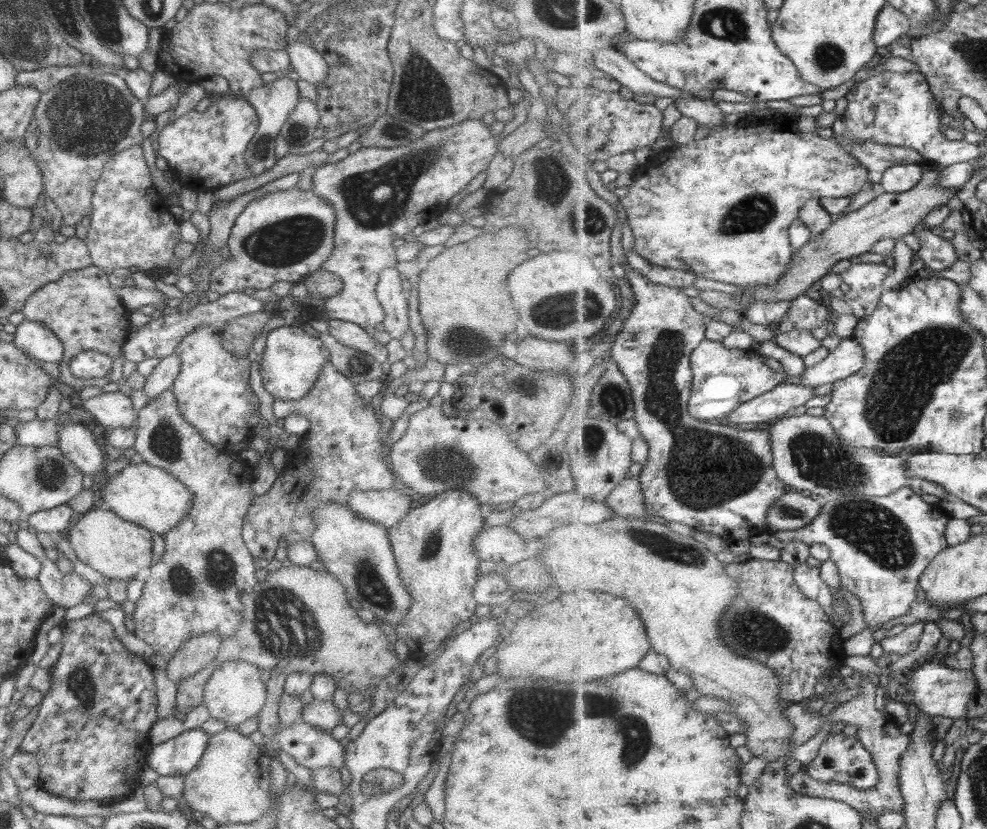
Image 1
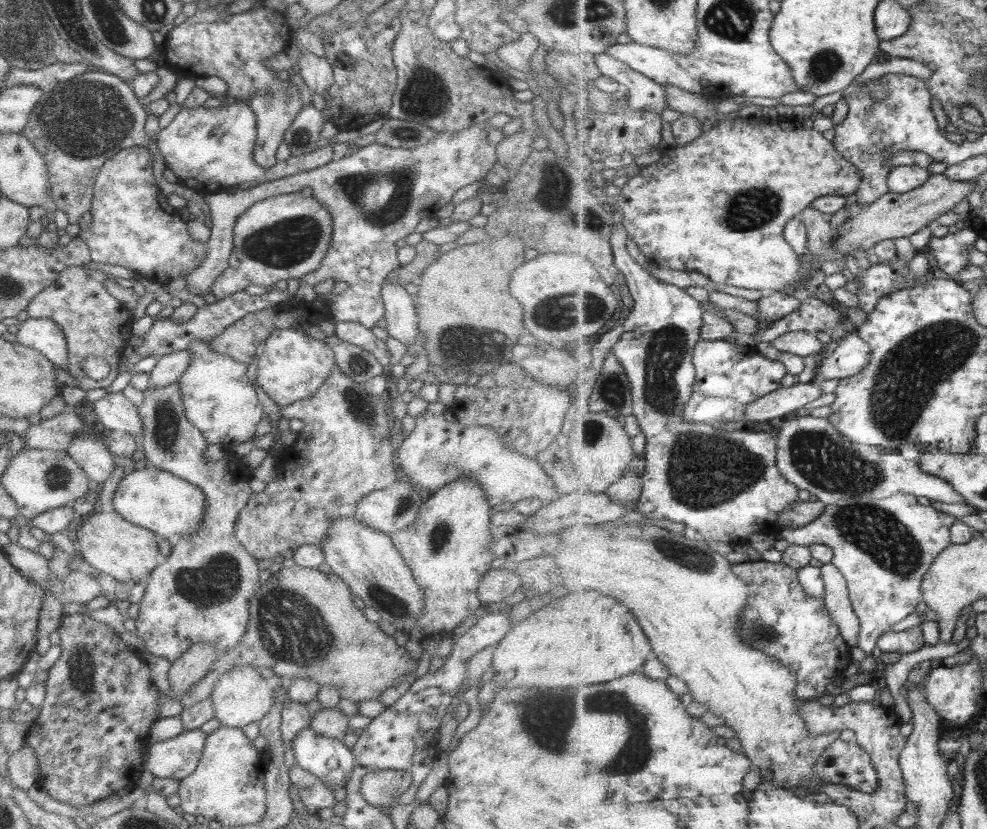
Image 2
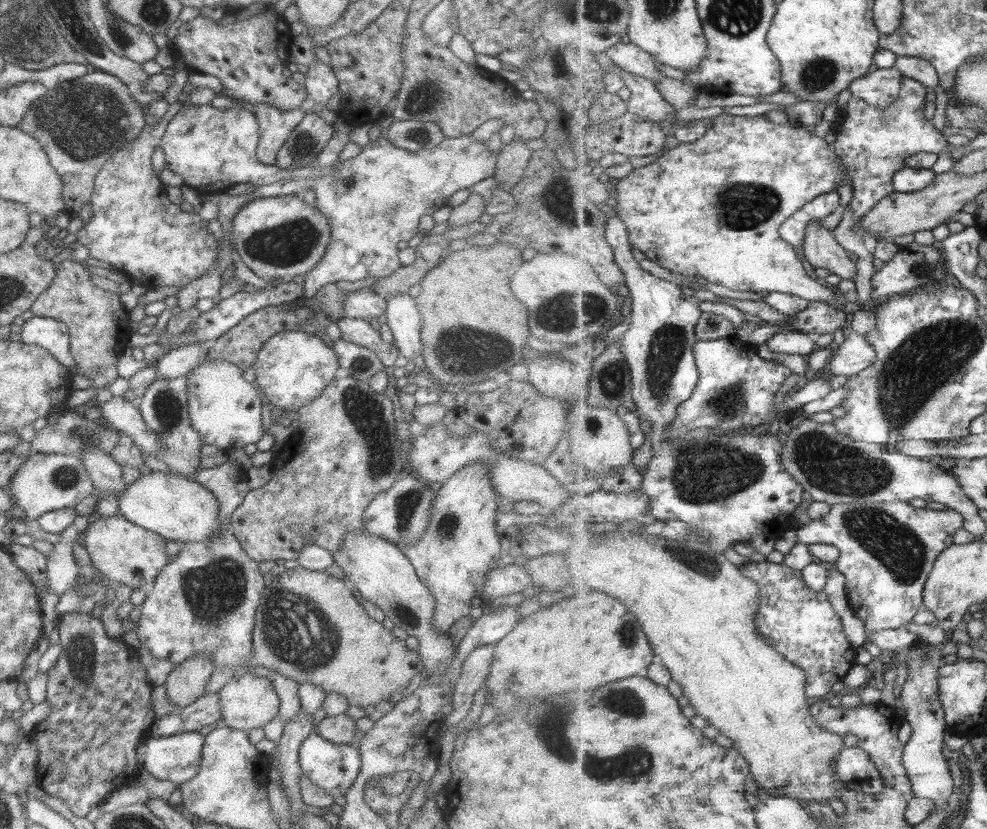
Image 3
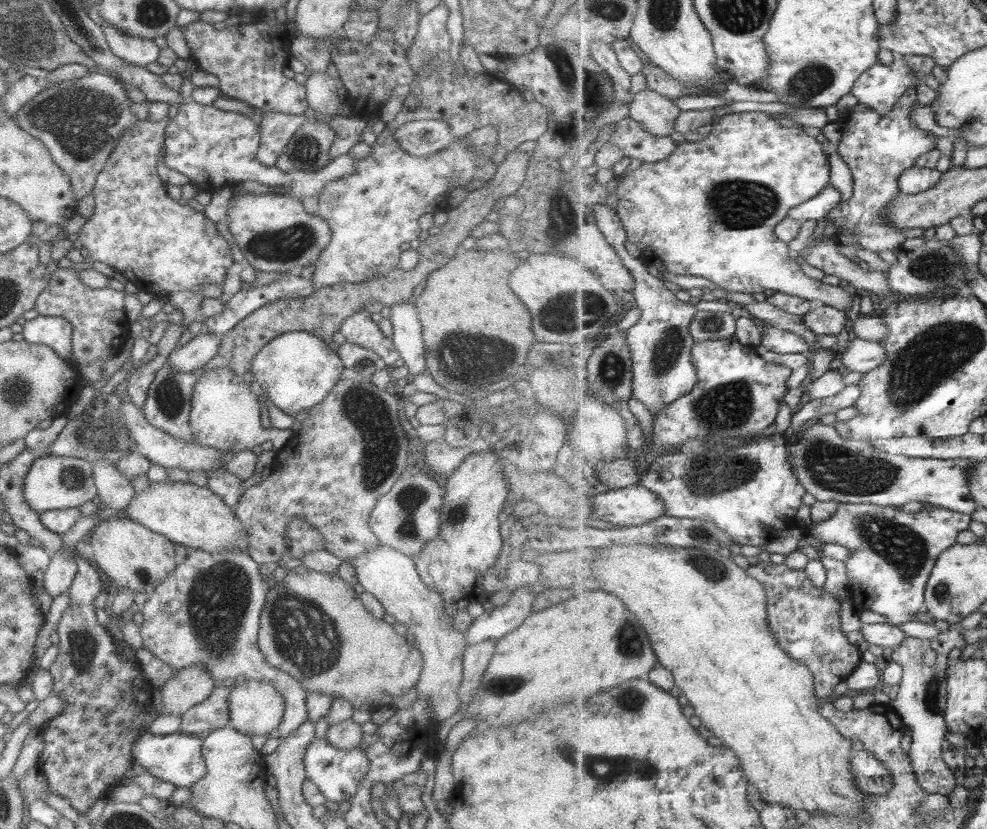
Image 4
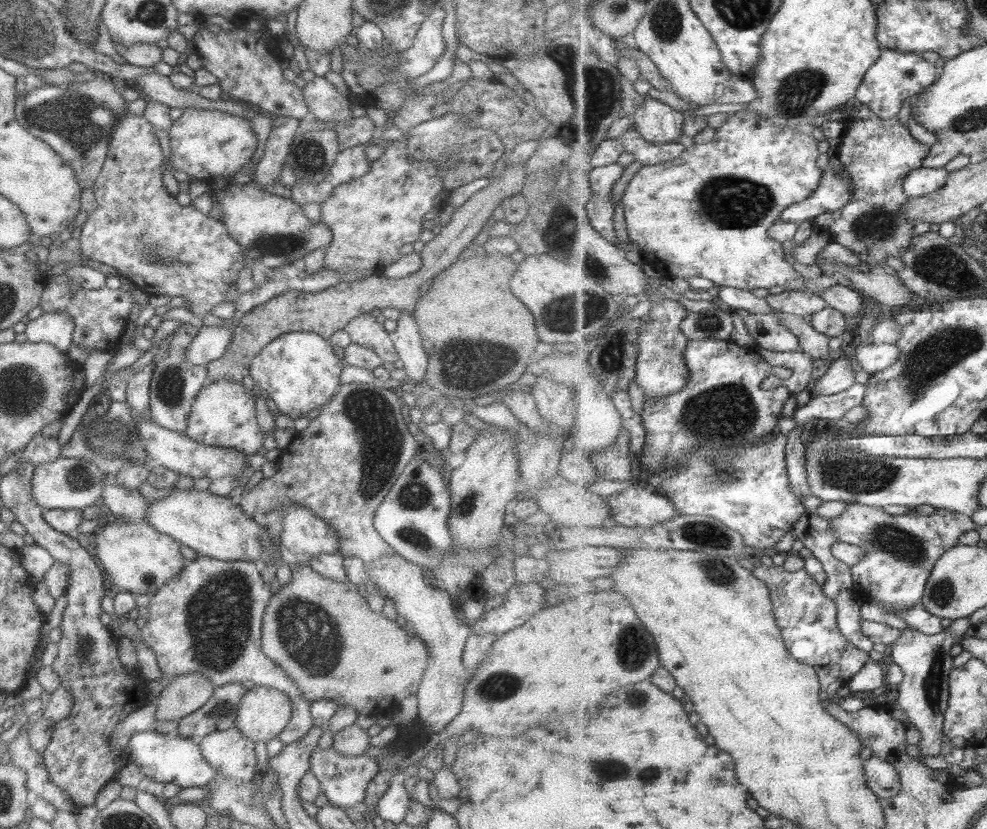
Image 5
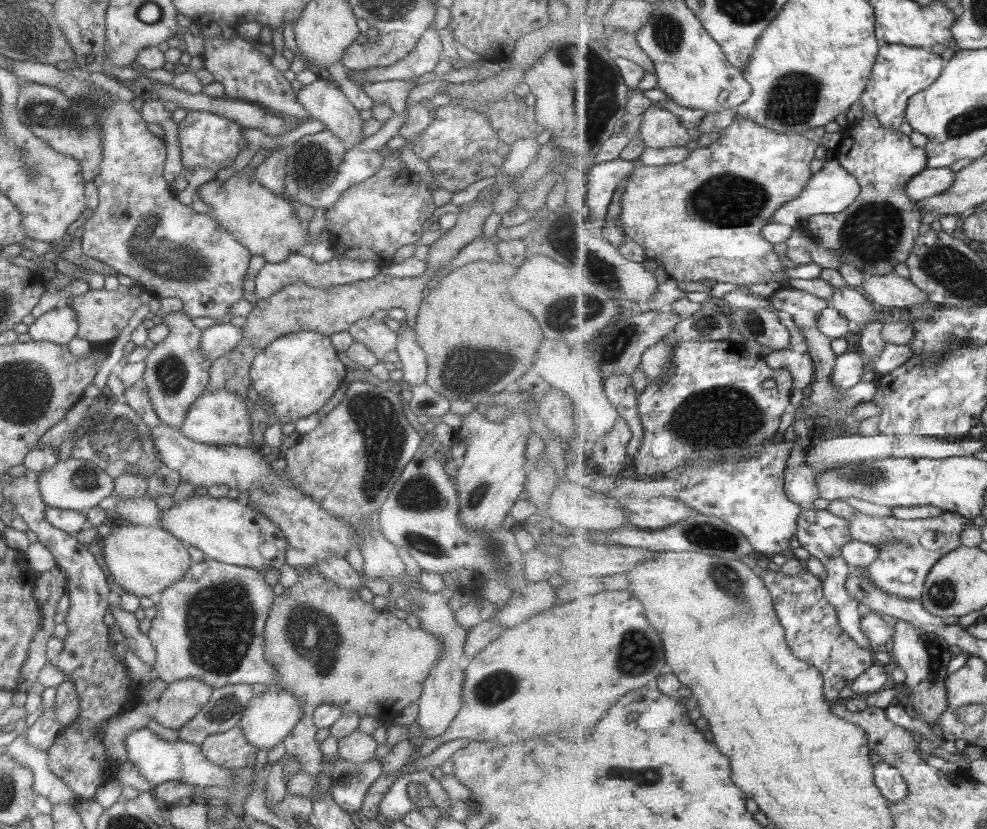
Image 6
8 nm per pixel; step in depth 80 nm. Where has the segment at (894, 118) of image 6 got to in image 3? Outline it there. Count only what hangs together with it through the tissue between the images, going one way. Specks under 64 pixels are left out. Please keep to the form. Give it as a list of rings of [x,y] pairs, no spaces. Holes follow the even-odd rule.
[[[897,67],[878,68],[853,81],[848,90],[877,108],[887,108],[900,96],[902,80],[904,74]]]

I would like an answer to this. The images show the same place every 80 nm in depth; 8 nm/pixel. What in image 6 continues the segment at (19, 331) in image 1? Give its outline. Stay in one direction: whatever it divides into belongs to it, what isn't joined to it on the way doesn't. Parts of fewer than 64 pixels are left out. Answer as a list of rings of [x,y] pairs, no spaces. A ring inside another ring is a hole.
[[[60,304],[37,318],[28,326],[27,334],[33,342],[49,342],[66,346],[78,329],[74,310]]]

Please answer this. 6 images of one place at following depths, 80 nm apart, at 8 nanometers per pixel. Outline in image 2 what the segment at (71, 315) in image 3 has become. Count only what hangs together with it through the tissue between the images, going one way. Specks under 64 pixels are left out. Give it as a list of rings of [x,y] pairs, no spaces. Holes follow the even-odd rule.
[[[82,266],[63,268],[54,284],[38,292],[25,307],[29,318],[44,318],[54,322],[63,331],[67,350],[66,370],[75,380],[77,388],[107,388],[117,376],[117,362],[128,345],[131,318],[129,310],[122,302],[105,290],[105,274],[88,270]],[[89,358],[101,358],[109,367],[108,375],[101,380],[91,380],[82,371],[80,362]]]

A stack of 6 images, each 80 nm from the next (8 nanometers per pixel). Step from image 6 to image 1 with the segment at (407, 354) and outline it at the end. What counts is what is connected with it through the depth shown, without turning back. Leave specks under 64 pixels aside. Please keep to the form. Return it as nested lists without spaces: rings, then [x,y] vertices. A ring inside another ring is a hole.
[[[387,268],[379,273],[375,283],[375,296],[383,309],[384,317],[381,326],[391,339],[399,340],[404,332],[409,330],[407,325],[407,296],[401,292],[400,280],[402,278],[394,268]]]

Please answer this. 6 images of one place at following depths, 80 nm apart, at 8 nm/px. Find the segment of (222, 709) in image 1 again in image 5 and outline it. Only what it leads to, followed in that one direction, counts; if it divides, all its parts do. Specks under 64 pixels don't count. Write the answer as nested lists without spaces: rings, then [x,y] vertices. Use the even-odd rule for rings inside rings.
[[[253,686],[239,699],[234,728],[253,743],[269,742],[285,729],[289,715],[289,697],[273,688]]]

